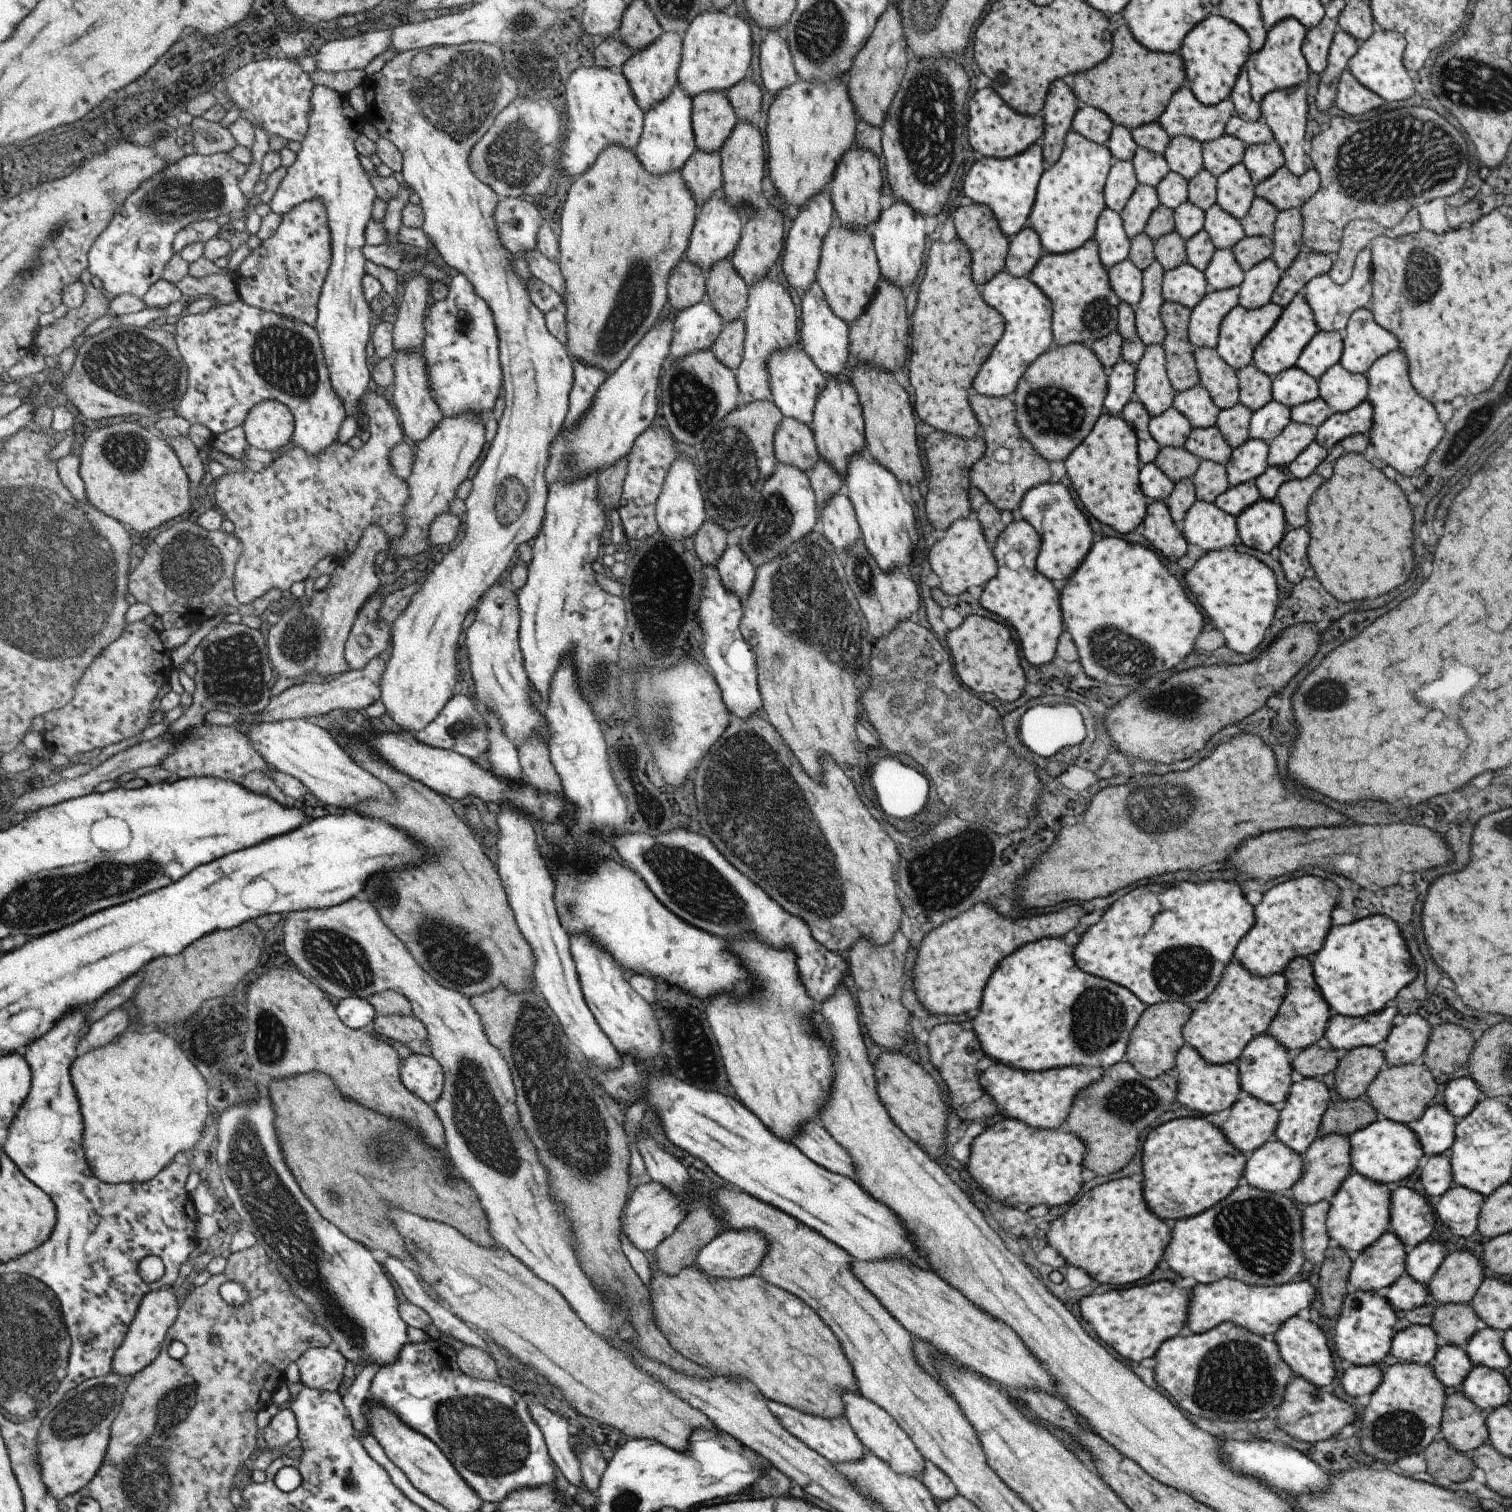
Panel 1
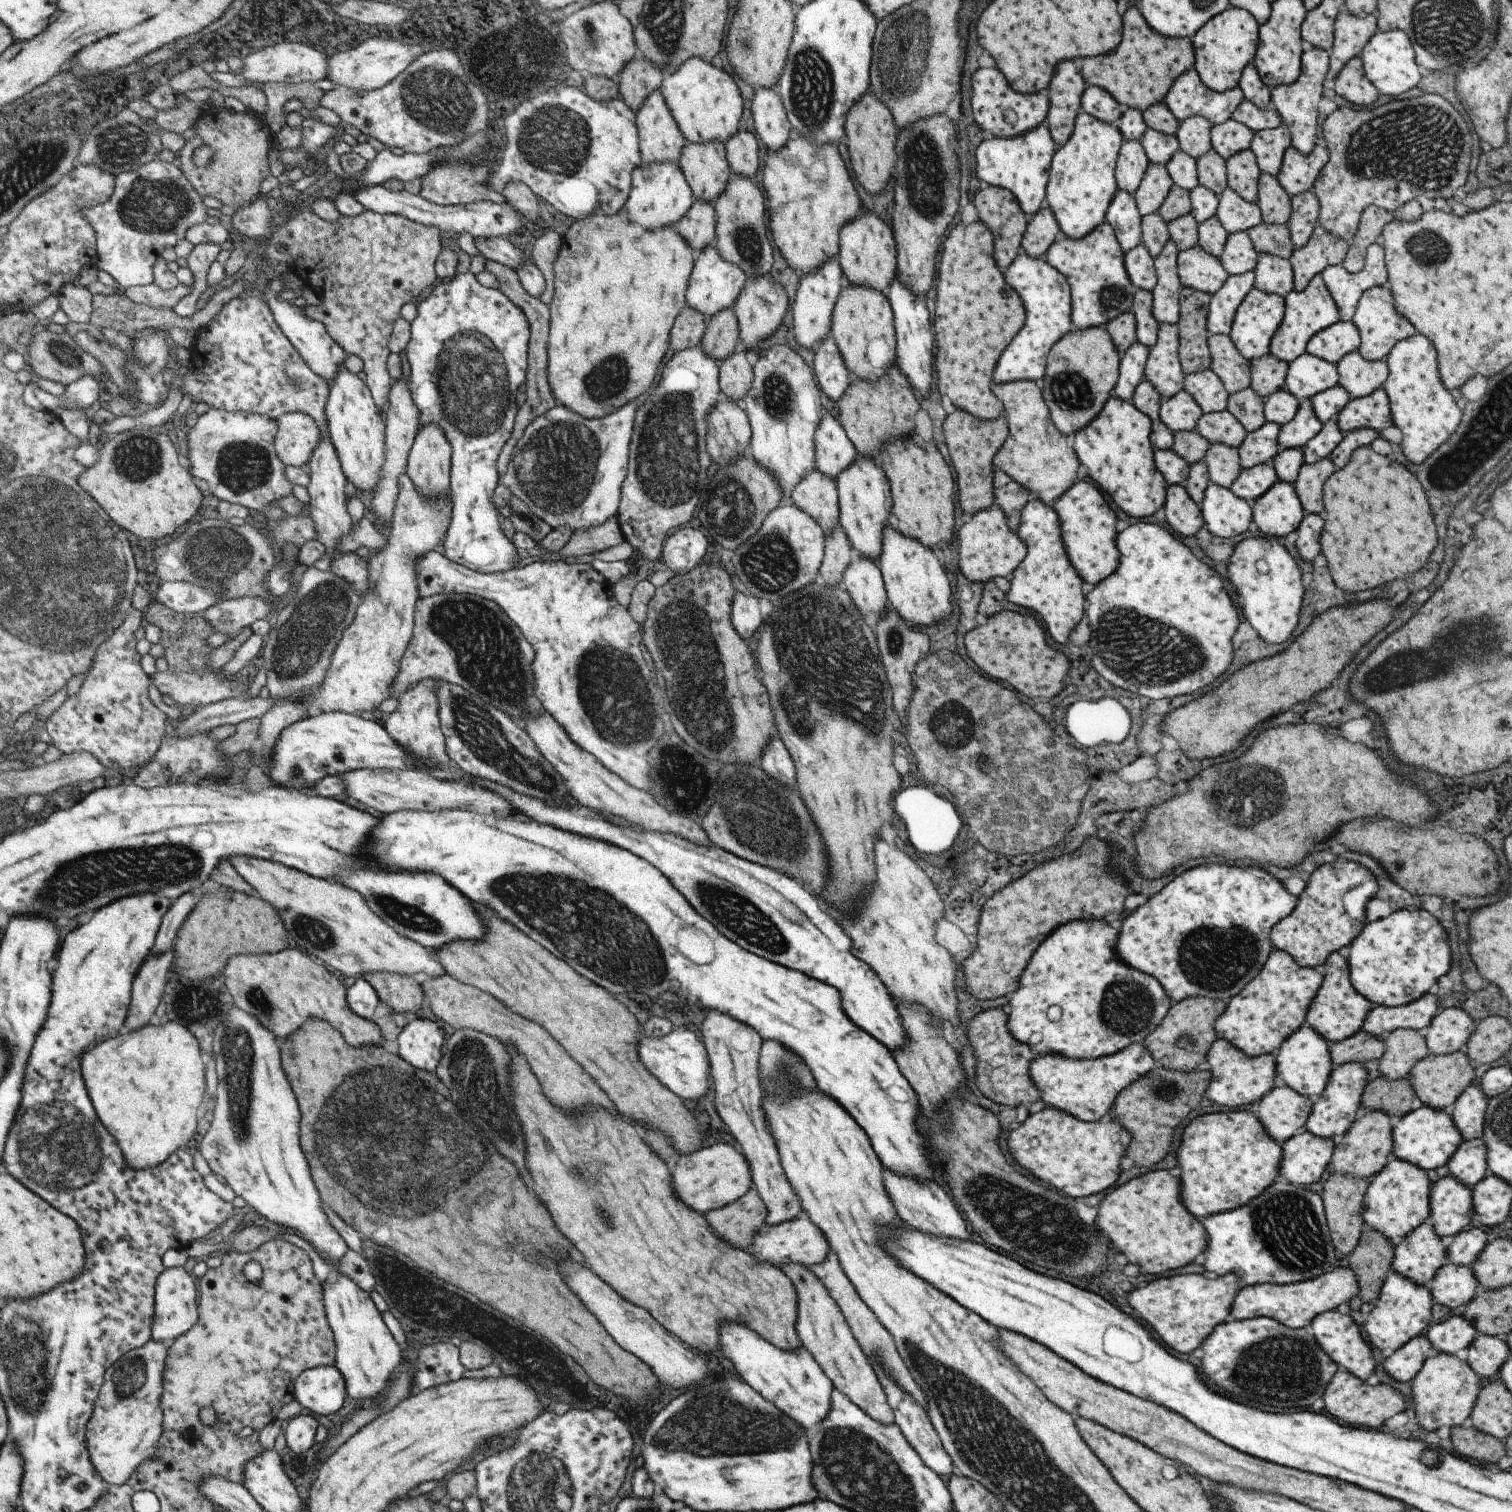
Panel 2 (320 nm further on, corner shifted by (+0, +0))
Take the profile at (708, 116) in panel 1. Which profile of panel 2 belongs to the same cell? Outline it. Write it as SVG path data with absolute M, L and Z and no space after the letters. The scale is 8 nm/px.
M716 141L686 143L677 164L685 174L695 200L704 203L713 203L725 190L731 176L725 160L724 144Z

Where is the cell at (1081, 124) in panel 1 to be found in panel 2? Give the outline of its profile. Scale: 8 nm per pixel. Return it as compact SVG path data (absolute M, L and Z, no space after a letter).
M1088 85L1082 92L1080 108L1084 113L1112 125L1116 124L1124 109L1106 90L1095 85Z

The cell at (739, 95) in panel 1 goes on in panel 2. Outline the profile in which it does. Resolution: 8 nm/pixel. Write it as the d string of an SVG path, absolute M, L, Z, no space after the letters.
M737 132L723 144L725 160L728 162L731 174L753 181L759 160L757 139L751 133Z

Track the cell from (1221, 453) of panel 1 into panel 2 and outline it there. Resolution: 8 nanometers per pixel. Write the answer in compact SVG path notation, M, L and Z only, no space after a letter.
M1226 408L1219 412L1203 413L1196 422L1195 430L1206 438L1209 444L1221 443L1236 449L1247 434L1246 428L1243 428L1243 425Z

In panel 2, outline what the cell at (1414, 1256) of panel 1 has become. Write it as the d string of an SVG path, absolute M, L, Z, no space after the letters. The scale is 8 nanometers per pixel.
M1479 1228L1458 1232L1446 1241L1446 1259L1454 1265L1470 1265L1485 1248L1487 1235Z

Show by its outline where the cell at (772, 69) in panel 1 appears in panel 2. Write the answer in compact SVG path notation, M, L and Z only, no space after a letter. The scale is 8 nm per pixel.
M755 89L750 110L755 134L761 144L766 146L767 152L776 153L781 150L792 133L775 89Z

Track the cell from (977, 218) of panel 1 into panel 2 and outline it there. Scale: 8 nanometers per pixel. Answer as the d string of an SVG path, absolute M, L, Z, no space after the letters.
M989 185L986 188L979 189L971 203L977 209L979 221L986 224L994 236L994 251L992 255L1000 271L1004 271L1021 252L1020 242L1023 238L1028 218L1025 217L1013 193L1000 186Z

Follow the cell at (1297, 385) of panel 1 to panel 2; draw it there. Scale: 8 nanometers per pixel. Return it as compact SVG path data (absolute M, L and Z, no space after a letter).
M1305 351L1288 363L1283 388L1296 399L1310 399L1314 394L1338 384L1336 363L1330 363Z

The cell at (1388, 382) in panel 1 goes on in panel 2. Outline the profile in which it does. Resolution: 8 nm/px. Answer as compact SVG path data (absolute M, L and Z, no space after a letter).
M1416 332L1403 340L1398 340L1383 360L1387 363L1388 375L1381 388L1386 392L1388 398L1392 424L1401 434L1400 447L1402 453L1407 457L1407 460L1419 464L1443 440L1447 440L1447 436L1457 428L1459 418L1461 418L1461 410L1455 405L1451 394L1439 378L1436 350L1434 344L1426 336Z

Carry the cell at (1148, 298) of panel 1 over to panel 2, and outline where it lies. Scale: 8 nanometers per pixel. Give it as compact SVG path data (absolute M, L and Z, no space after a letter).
M1169 239L1153 259L1156 285L1151 291L1151 312L1159 323L1177 324L1179 318L1178 294L1182 284L1178 277L1176 256L1178 248Z

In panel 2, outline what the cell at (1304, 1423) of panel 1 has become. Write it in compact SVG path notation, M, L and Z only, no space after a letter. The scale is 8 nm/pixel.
M1337 1370L1327 1383L1323 1393L1323 1410L1333 1420L1351 1427L1379 1428L1393 1414L1403 1412L1406 1404L1403 1396L1389 1384L1365 1384L1349 1371Z

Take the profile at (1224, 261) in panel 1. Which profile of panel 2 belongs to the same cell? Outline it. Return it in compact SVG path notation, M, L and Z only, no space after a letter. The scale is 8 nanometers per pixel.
M1235 231L1227 235L1218 259L1227 274L1240 275L1255 268L1257 256L1246 231Z

